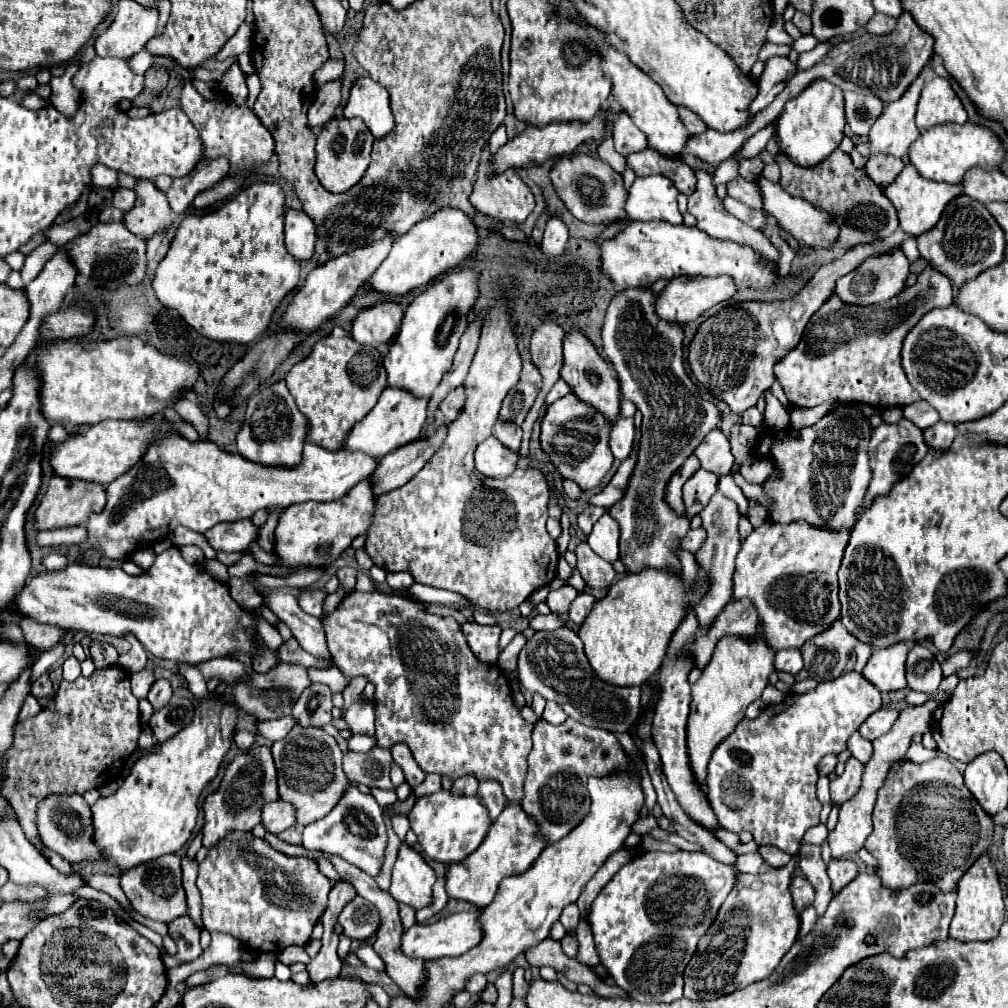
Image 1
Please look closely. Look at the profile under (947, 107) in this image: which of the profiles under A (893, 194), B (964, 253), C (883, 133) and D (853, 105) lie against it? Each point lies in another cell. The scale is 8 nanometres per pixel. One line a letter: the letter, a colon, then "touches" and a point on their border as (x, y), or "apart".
A: apart
B: apart
C: touches (916, 107)
D: apart

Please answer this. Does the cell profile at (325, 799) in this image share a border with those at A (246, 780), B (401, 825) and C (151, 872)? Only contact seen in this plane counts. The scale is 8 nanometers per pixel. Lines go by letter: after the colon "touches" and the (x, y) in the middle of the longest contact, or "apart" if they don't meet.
A: touches (276, 772)
B: apart
C: apart

